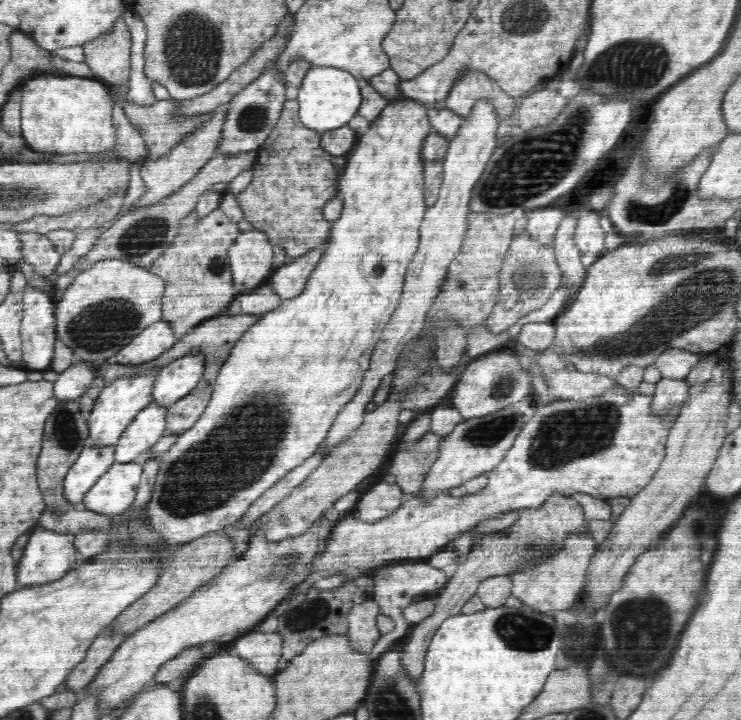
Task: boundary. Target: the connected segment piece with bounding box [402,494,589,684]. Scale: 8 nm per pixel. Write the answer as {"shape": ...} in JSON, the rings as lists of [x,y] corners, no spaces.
{"shape":[[[555,494],[539,509],[520,509],[519,512],[520,518],[512,526],[475,540],[470,553],[458,563],[455,573],[436,598],[436,609],[433,614],[424,621],[416,623],[407,634],[407,644],[404,645],[402,661],[404,661],[406,671],[412,675],[412,679],[417,684],[423,673],[432,637],[444,621],[462,613],[464,604],[476,595],[480,582],[491,576],[509,576],[510,573],[524,570],[524,568],[534,568],[544,562],[542,558],[560,554],[567,539],[575,535],[582,537],[589,533],[584,508],[571,497],[560,497],[560,494]]]}

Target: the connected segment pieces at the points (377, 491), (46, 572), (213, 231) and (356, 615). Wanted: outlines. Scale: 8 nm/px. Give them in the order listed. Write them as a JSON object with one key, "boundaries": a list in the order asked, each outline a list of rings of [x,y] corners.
{"boundaries":[[[[383,481],[372,486],[372,490],[360,498],[354,511],[358,511],[360,519],[376,522],[393,514],[406,499],[407,496],[398,485]]],[[[44,529],[34,532],[18,566],[18,586],[47,585],[60,580],[76,565],[74,538]]],[[[219,207],[204,218],[198,217],[196,209],[191,210],[179,221],[178,234],[169,244],[167,251],[162,253],[149,266],[148,270],[166,282],[165,291],[161,298],[161,320],[172,327],[176,338],[181,339],[186,336],[187,332],[206,319],[223,314],[229,308],[230,303],[238,297],[239,294],[236,292],[232,280],[229,249],[241,230]]],[[[374,598],[354,606],[348,614],[348,644],[355,652],[368,653],[371,645],[382,635],[376,620],[381,614]]]]}

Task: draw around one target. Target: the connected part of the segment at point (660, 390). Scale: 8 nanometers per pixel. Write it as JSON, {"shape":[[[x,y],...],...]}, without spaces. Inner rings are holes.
{"shape":[[[664,378],[656,384],[654,399],[650,403],[651,414],[662,414],[668,408],[680,406],[688,400],[689,384],[684,380]]]}

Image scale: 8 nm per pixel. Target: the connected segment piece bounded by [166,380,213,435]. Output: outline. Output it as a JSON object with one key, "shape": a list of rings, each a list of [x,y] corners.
{"shape":[[[202,380],[190,394],[179,401],[173,402],[167,407],[167,432],[179,435],[199,420],[200,416],[210,402],[213,393],[213,385]]]}

